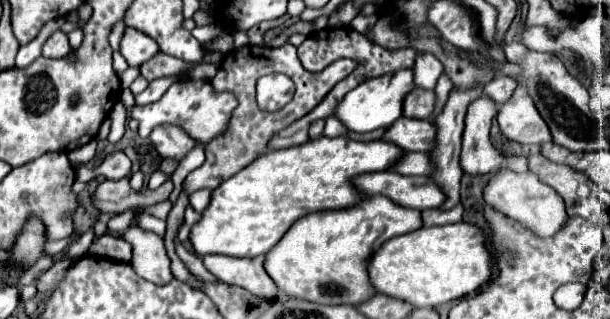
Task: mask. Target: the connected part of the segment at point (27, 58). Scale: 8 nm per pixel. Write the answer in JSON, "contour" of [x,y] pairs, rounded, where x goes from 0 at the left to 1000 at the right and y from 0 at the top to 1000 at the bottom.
{"contour":[[[102,56],[102,63],[85,63],[85,69],[79,69],[79,82],[72,82],[72,88],[66,94],[66,107],[62,107],[52,132],[46,132],[43,144],[33,144],[33,157],[30,157],[30,169],[26,169],[26,213],[43,213],[43,207],[49,207],[49,201],[66,176],[66,157],[69,157],[69,138],[75,132],[75,119],[79,119],[85,100],[92,100],[105,69],[108,69],[105,56]]]}

